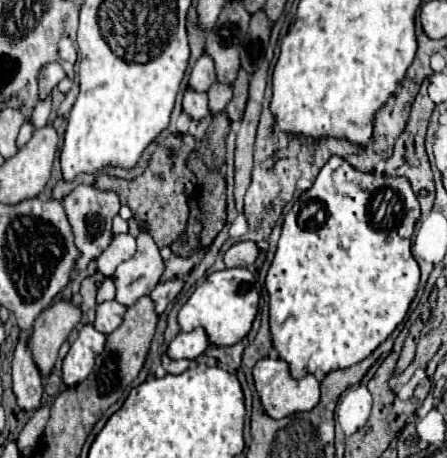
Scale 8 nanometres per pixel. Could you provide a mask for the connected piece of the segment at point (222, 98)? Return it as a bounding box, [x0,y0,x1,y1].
[206,84,232,114]

